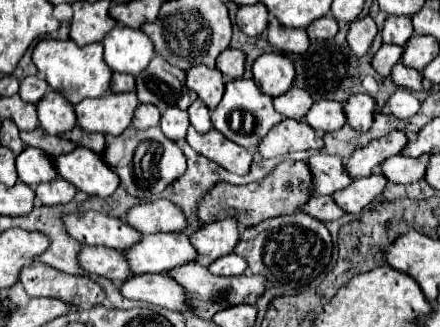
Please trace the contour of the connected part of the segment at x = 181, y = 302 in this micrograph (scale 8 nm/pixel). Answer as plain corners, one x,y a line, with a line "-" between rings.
135,275
121,285
121,293
129,299
147,301
173,311
189,311
185,289
169,275

